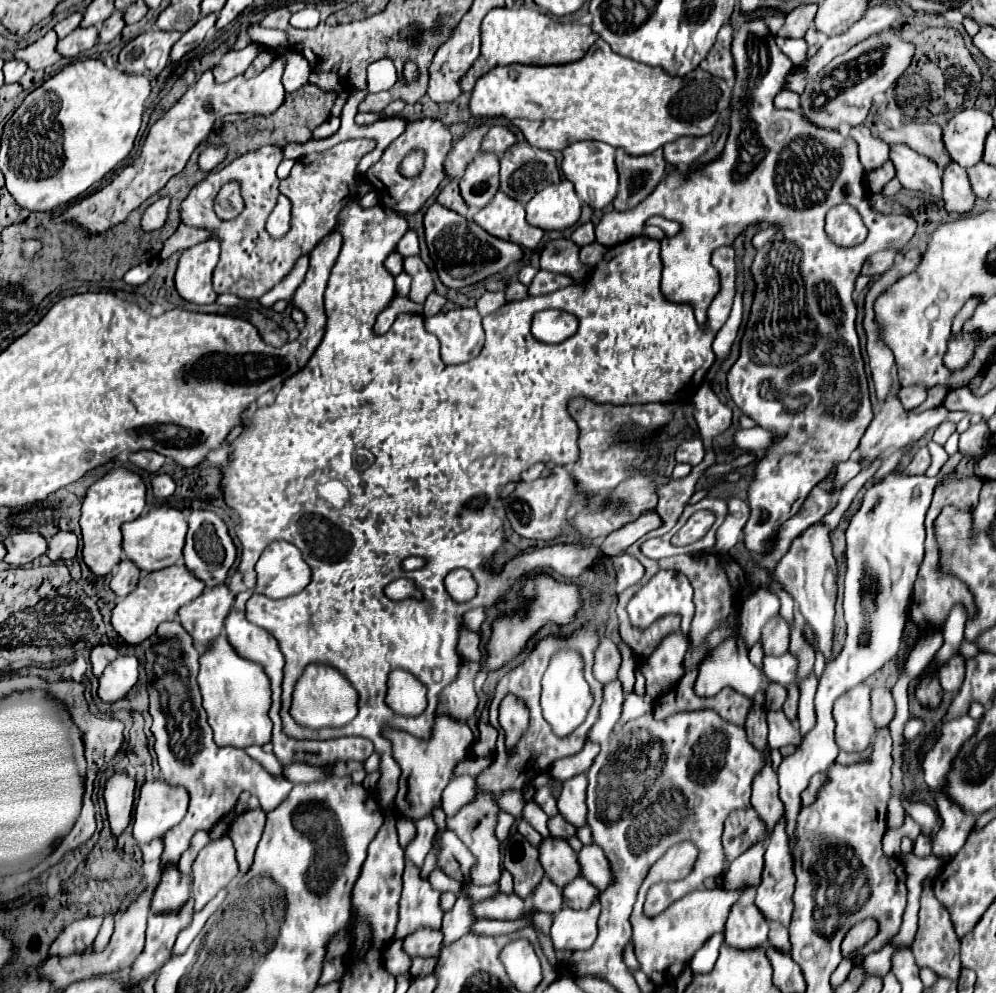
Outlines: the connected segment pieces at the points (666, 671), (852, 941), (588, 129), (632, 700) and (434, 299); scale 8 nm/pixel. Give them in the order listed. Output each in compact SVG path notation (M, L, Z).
M686 631L666 635L656 651L642 661L642 673L646 677L646 687L656 695L672 689L684 675L684 655L688 651Z
M862 919L858 925L854 925L854 927L846 933L846 937L844 937L844 941L842 941L842 951L846 953L846 959L852 959L852 961L860 963L860 959L854 957L852 951L856 951L856 949L862 947L868 939L872 939L872 937L876 935L876 931L878 931L878 921L876 921L876 919Z
M598 41L584 59L566 63L566 65L504 65L496 67L478 79L470 111L472 115L496 117L504 115L512 125L516 125L526 141L534 147L546 151L562 151L566 145L582 139L596 139L610 143L614 147L626 149L626 153L646 155L658 147L676 141L680 137L702 137L710 135L716 127L716 121L724 109L730 105L728 83L720 77L710 75L708 71L696 69L684 77L672 77L662 67L650 67L628 57L622 57L610 49L606 41Z
M632 692L625 697L622 714L618 724L625 724L630 719L639 718L652 711L653 707L654 699L651 698L651 696L648 694L639 696L635 692Z
M430 293L424 303L424 317L432 317L432 315L440 313L444 303L446 303L444 297L440 297L438 293Z

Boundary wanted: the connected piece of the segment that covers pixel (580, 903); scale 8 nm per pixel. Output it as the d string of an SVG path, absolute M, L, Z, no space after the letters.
M578 877L578 881L566 885L562 893L566 893L566 905L572 909L588 909L600 895L600 891L584 877Z

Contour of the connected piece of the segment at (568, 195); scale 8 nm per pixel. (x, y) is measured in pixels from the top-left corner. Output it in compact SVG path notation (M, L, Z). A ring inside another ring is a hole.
M570 181L548 185L526 205L526 221L544 231L562 231L580 217L580 199Z

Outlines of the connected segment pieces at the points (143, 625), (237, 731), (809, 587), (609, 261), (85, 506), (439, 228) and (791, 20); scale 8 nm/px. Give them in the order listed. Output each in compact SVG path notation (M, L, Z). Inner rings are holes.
M172 565L166 569L152 571L152 573L142 573L136 589L116 601L116 607L112 609L112 625L126 643L138 645L146 637L150 637L150 633L154 633L154 629L162 621L172 621L178 609L186 601L192 601L194 597L198 597L202 589L204 589L204 583L196 579L184 565Z
M224 635L216 637L202 649L198 685L216 745L234 745L244 749L250 745L262 747L270 741L270 679L262 665L240 657Z
M814 525L806 529L806 533L800 533L786 555L778 561L778 565L770 571L770 577L774 583L778 583L786 593L792 595L796 611L802 615L806 625L812 629L816 637L816 651L824 655L826 663L830 663L832 657L832 639L834 639L834 603L836 603L836 579L838 579L838 567L836 559L832 555L832 543L828 537L828 529L824 525Z
M354 199L338 215L336 231L342 235L342 249L324 293L328 325L316 349L316 363L314 367L308 363L298 375L290 377L276 395L274 405L258 409L252 419L254 425L248 425L230 445L232 459L224 469L224 497L240 515L240 529L236 535L242 543L242 557L238 569L248 589L254 587L254 565L272 541L296 545L304 561L312 567L312 581L298 595L268 599L254 593L246 603L246 619L268 629L278 639L286 657L280 709L282 731L294 739L308 739L304 737L304 727L296 725L288 713L294 685L306 665L334 665L354 683L360 695L358 715L342 729L342 735L360 735L374 743L374 751L380 755L380 779L374 795L386 811L392 807L398 793L400 767L392 757L390 741L382 739L380 729L388 723L418 739L432 737L438 693L456 679L462 665L462 655L456 647L464 613L480 605L498 605L502 597L530 573L542 573L546 569L562 579L578 577L600 553L596 545L580 549L568 543L554 543L510 557L500 573L490 571L496 551L506 543L504 523L494 513L498 489L506 483L518 483L520 473L534 463L568 465L578 461L578 425L568 413L570 397L586 397L612 405L688 401L716 359L712 341L732 311L736 253L732 247L718 247L712 253L712 265L720 271L722 289L709 306L708 319L702 327L696 323L688 305L666 303L660 293L660 241L634 237L608 251L604 261L596 265L590 287L570 285L548 295L512 301L484 317L485 342L480 355L454 367L442 363L440 343L424 329L422 315L402 313L388 333L374 333L378 313L386 309L396 295L394 277L382 263L408 231L406 219L384 205L364 209ZM542 309L566 309L582 317L582 325L574 337L560 345L540 343L532 337L530 323L534 313ZM328 479L340 479L352 495L350 505L338 513L316 493L316 483ZM410 555L426 557L428 563L418 571L404 571L402 561ZM458 567L472 571L480 587L478 595L466 603L452 601L444 589L444 577ZM400 577L414 579L424 593L424 601L390 601L384 595L384 587ZM394 669L410 671L428 689L428 707L420 715L396 715L386 705L386 681Z
M126 467L110 469L104 477L100 477L96 483L92 483L86 491L84 503L82 503L82 539L84 539L84 561L96 575L108 575L112 573L114 565L118 565L122 557L122 533L120 525L124 521L134 521L142 513L146 505L146 485L142 477Z
M432 203L426 209L424 231L426 231L426 245L430 249L430 257L440 275L440 281L450 289L468 287L490 275L496 275L504 271L512 261L518 261L522 257L522 249L516 243L492 237L474 221L442 207L440 203Z
M814 3L812 5L800 5L794 11L790 11L786 17L786 25L778 31L778 37L780 39L804 37L808 27L814 23L816 11L818 11L818 5L814 5Z

